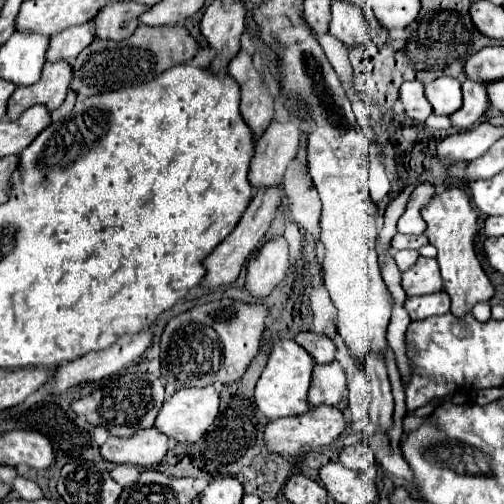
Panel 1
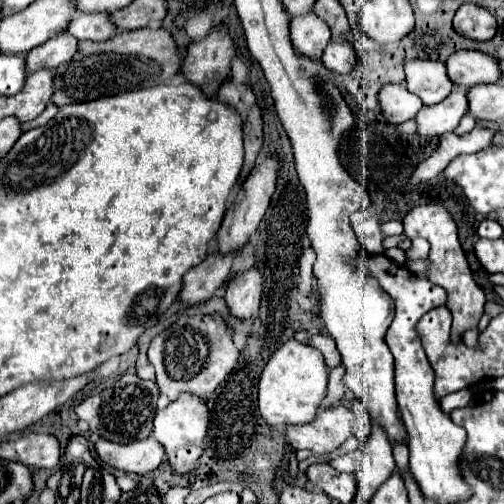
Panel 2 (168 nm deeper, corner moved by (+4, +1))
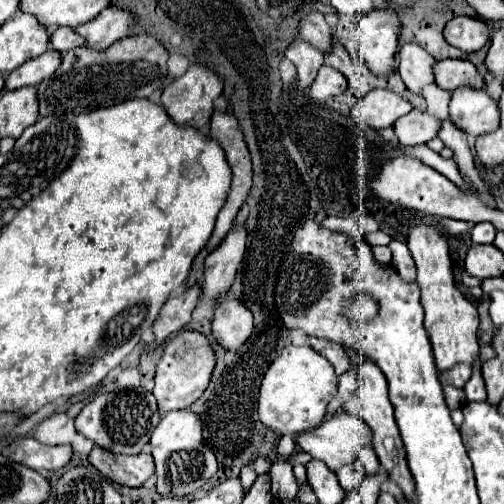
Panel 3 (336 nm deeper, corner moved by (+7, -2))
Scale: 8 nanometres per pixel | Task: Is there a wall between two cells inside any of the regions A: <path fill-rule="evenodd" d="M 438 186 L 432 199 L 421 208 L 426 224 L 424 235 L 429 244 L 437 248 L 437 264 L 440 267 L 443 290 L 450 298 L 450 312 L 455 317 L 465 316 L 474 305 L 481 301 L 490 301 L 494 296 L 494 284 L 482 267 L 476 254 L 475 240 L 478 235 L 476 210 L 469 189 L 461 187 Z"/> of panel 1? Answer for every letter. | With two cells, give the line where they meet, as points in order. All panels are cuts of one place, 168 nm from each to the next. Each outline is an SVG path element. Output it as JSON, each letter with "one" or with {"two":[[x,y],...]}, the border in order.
{"A":"one"}

